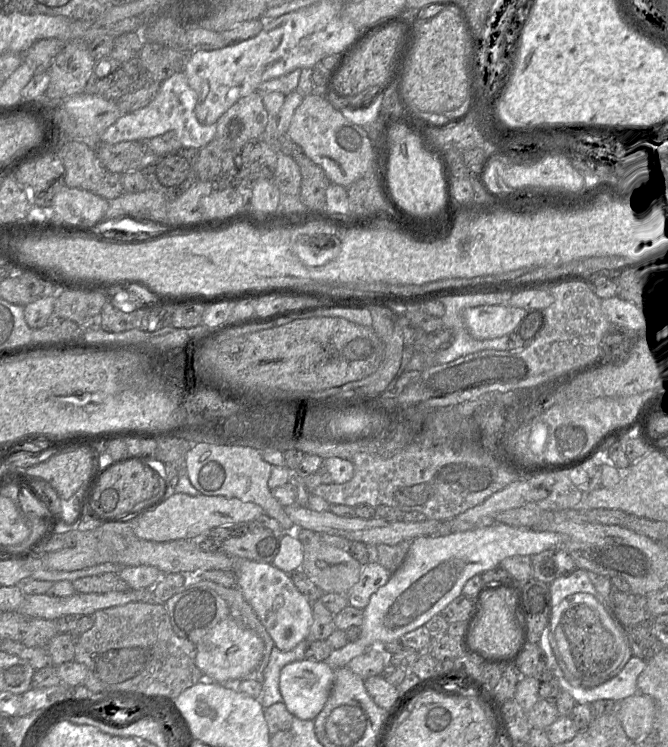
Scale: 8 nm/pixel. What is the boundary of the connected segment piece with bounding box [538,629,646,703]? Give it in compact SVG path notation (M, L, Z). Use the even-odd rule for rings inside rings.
M544 629L538 643L547 658L547 672L551 673L563 691L567 691L576 703L593 703L597 700L620 702L638 693L637 679L646 667L646 661L632 656L625 667L613 679L591 689L573 686L564 677L564 673L555 663L550 642L549 630Z

